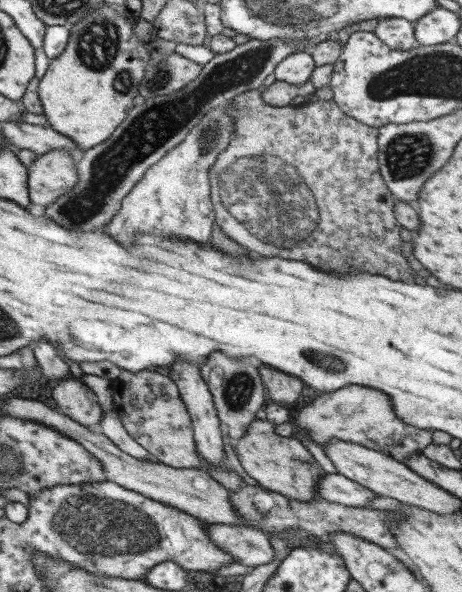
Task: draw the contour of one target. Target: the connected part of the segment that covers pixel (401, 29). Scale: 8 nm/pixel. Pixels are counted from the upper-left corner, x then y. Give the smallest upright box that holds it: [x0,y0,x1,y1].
[373,17,419,50]

